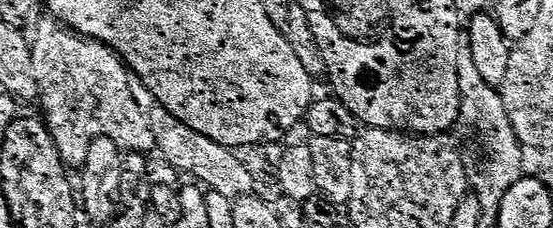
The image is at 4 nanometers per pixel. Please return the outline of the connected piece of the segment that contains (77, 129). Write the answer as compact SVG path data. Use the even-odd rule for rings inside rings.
M45 19L37 21L38 29L35 30L34 36L32 35L32 70L38 83L38 100L40 105L42 104L43 112L41 115L44 117L46 129L56 142L56 150L60 150L62 163L70 170L81 169L84 158L88 158L88 146L92 146L96 138L108 138L116 142L116 146L121 148L123 153L153 153L155 146L152 126L148 126L148 118L144 118L144 113L132 94L132 86L128 86L131 73L120 57L106 44L78 35L59 20Z

